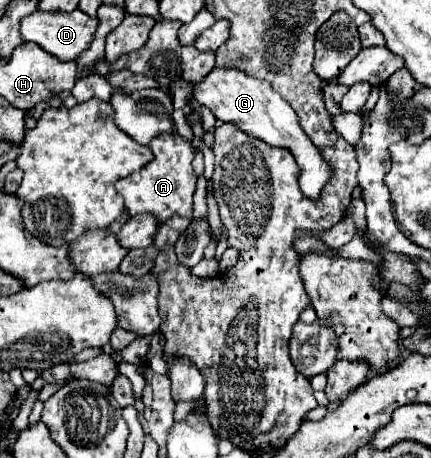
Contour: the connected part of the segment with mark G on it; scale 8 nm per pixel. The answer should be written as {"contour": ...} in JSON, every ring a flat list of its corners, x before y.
{"contour":[[214,68,200,84,194,86,194,98,198,104,212,110,212,114,222,122,232,122,238,130,242,130,248,136,254,136,270,146,286,148,292,152,296,164,300,166,300,190,304,196,318,200,322,188,332,178,332,166,324,162,322,152,312,144,312,140,304,134,304,130,298,124,298,118,294,110,288,106,288,102,274,92,268,82,252,78,240,70,222,70]]}

